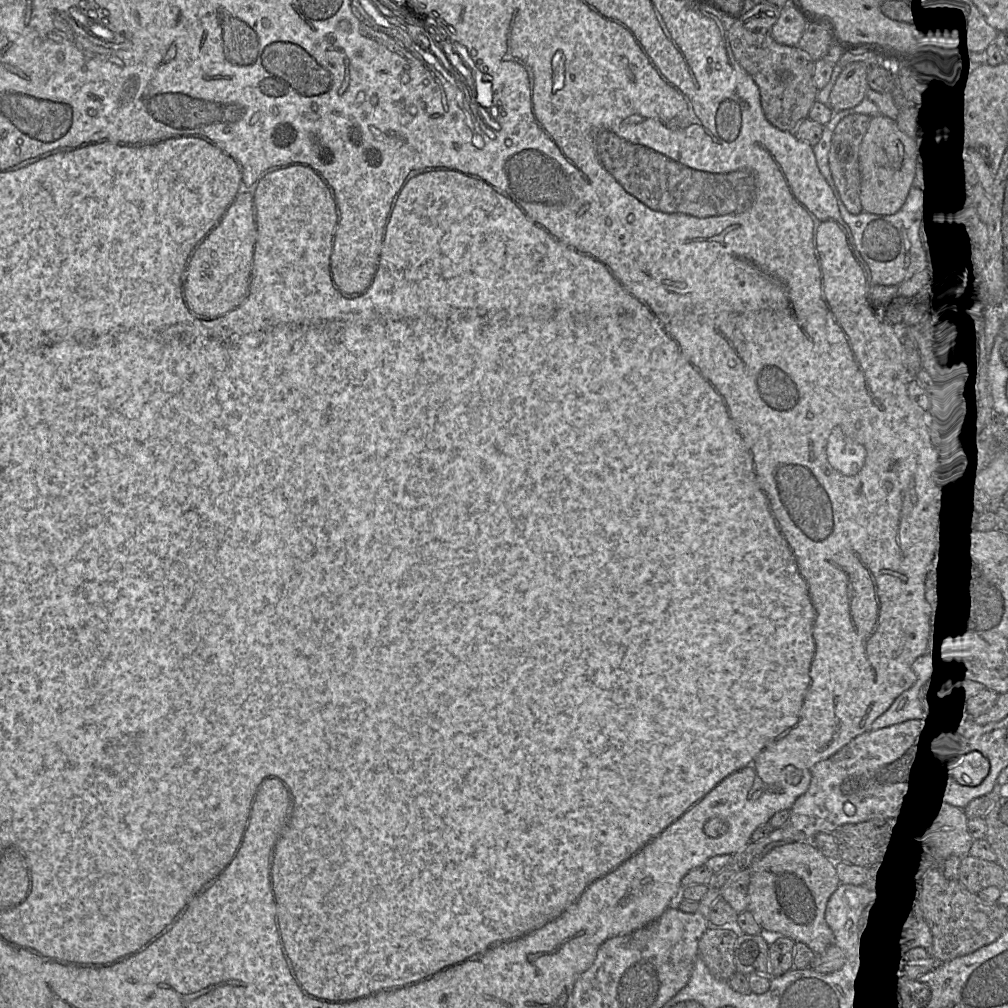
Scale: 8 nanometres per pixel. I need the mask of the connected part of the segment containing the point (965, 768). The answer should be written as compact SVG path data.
M971 752L951 771L951 780L958 786L974 787L984 781L989 771L989 760L980 752Z

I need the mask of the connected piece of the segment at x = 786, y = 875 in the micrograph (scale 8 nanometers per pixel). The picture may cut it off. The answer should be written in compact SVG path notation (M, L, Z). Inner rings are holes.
M792 842L777 846L750 866L750 882L748 885L749 903L747 910L751 912L762 930L789 937L794 942L805 943L814 954L819 954L834 944L833 933L825 921L825 909L832 893L840 884L835 869L835 861L825 857L813 842Z

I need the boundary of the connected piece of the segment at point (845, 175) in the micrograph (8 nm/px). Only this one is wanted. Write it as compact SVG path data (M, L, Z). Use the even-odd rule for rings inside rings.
M852 114L843 118L833 131L828 153L828 163L832 178L841 200L852 214L862 212L860 200L861 173L859 168L859 148L867 132L871 118L864 114Z

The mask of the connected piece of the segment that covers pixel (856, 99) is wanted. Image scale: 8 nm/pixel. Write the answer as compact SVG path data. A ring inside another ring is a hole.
M855 62L843 68L829 96L829 108L832 113L851 109L866 97L868 83L867 66Z

